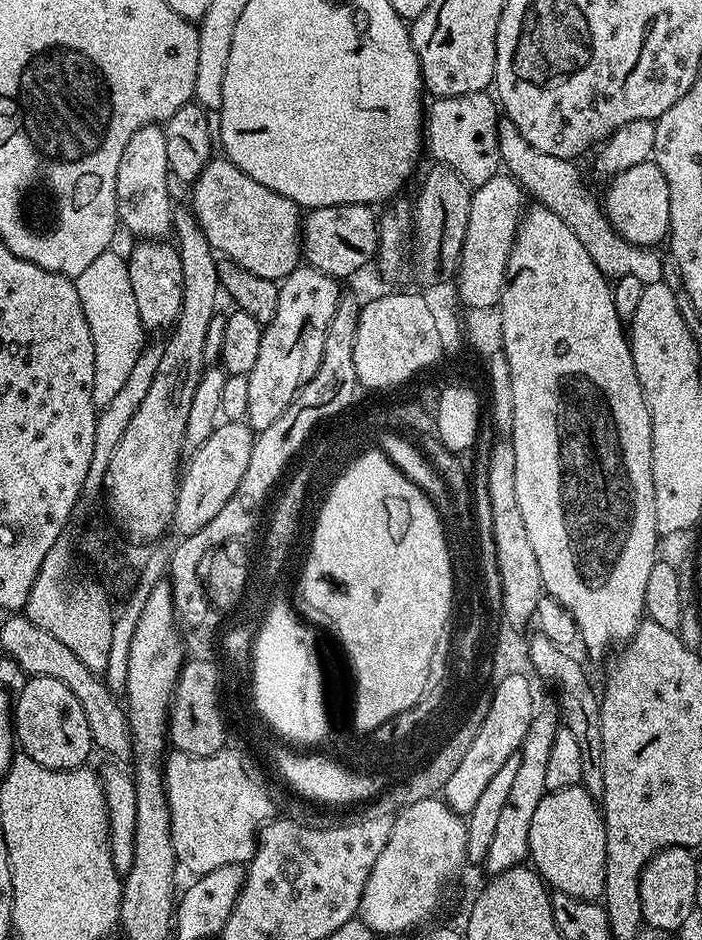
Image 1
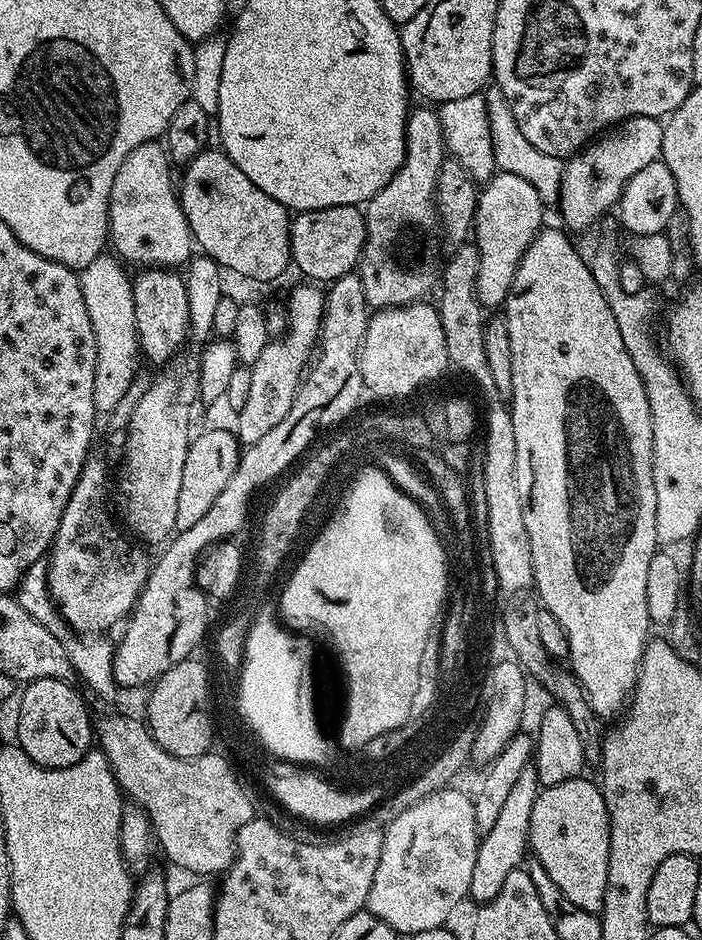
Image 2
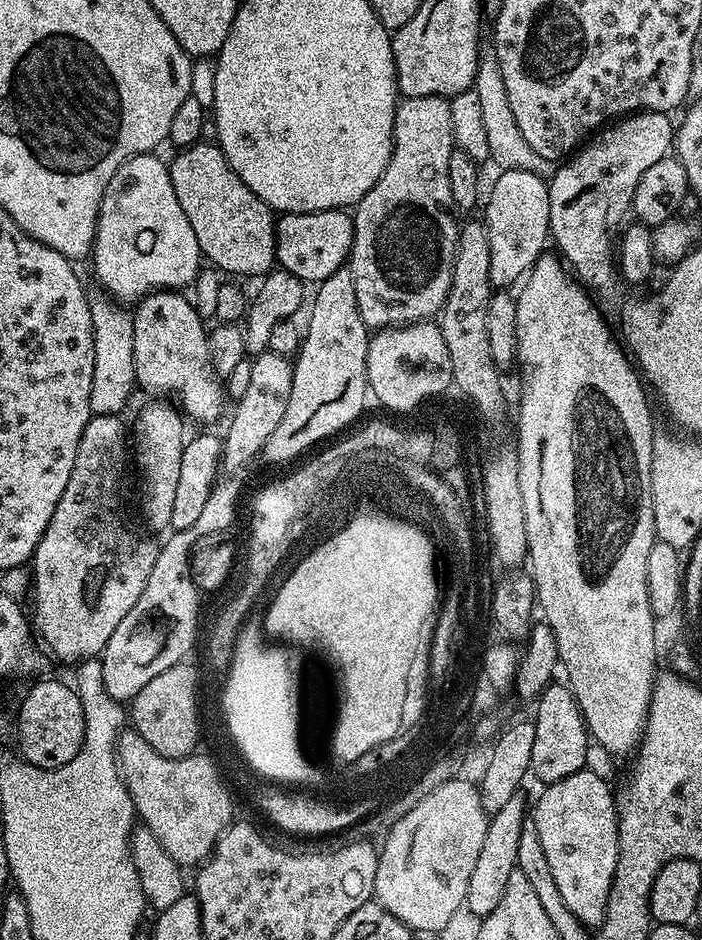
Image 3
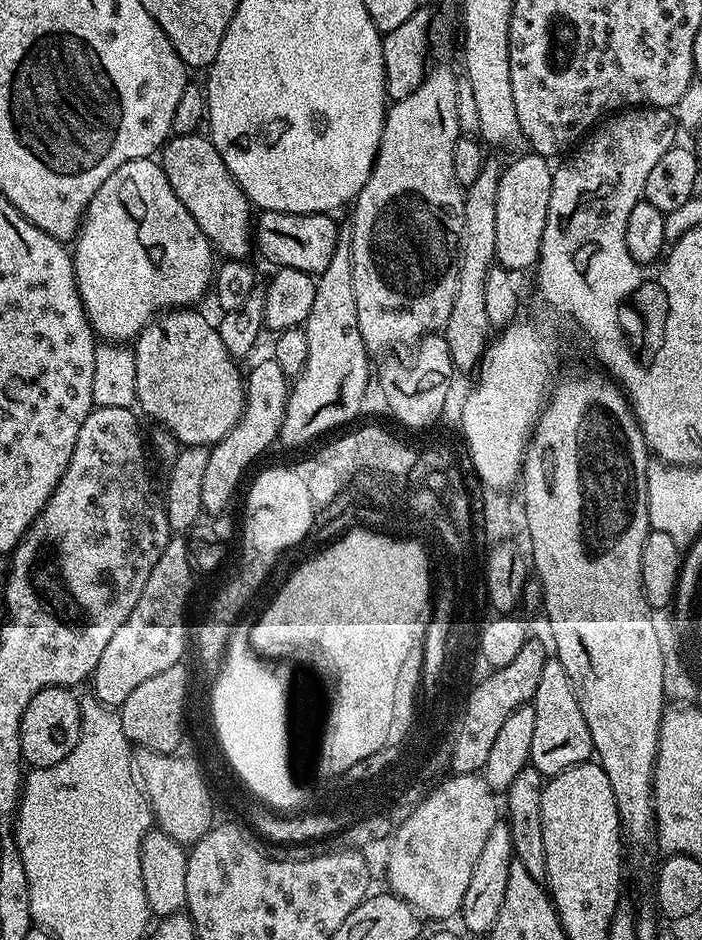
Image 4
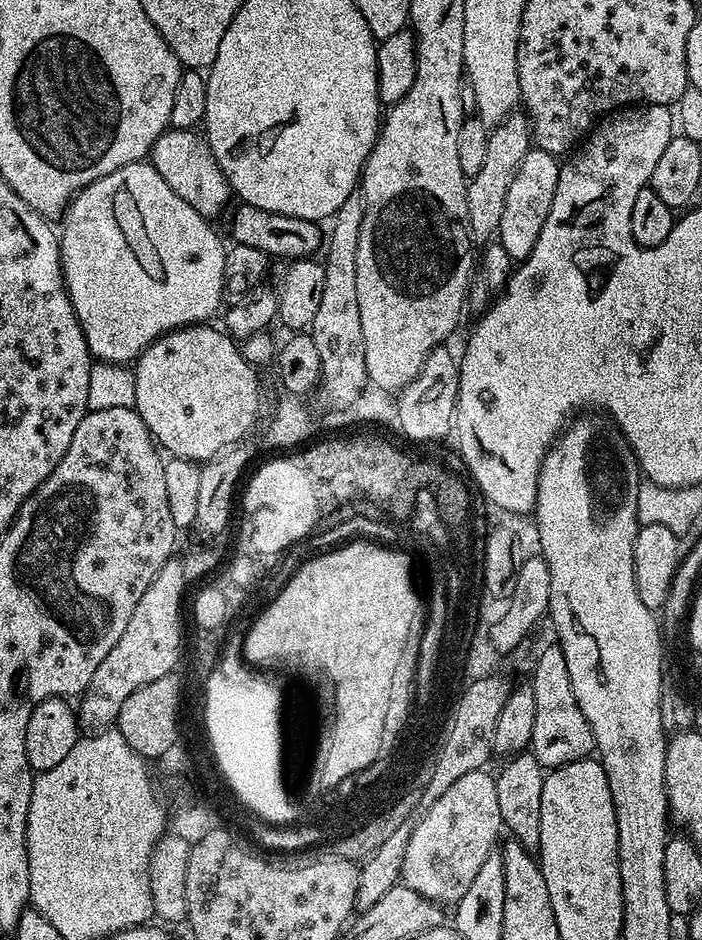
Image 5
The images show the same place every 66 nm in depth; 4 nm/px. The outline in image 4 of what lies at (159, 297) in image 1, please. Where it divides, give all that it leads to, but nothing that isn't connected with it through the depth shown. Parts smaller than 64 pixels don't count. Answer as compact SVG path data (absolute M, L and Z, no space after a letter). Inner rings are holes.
M191 307L165 310L149 320L148 325L136 337L134 341L134 351L136 354L136 404L141 413L144 411L150 419L157 420L158 423L156 424L161 429L167 429L167 432L181 445L203 448L217 444L222 438L226 438L226 434L230 434L232 427L239 422L240 415L244 409L244 385L246 380L242 372L240 376L239 370L236 369L237 361L226 350L226 346L222 346L219 327L213 321L211 324L202 313L192 311L196 310L193 310Z

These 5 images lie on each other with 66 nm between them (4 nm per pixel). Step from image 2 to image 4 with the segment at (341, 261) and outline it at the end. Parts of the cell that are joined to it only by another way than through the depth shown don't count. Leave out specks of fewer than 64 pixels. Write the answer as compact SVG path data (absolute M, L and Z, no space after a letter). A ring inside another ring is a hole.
M261 211L254 220L254 248L260 251L268 260L273 260L280 268L293 268L318 274L330 266L330 258L334 258L334 250L342 239L342 232L338 225L332 221L331 215L323 212L266 212Z

